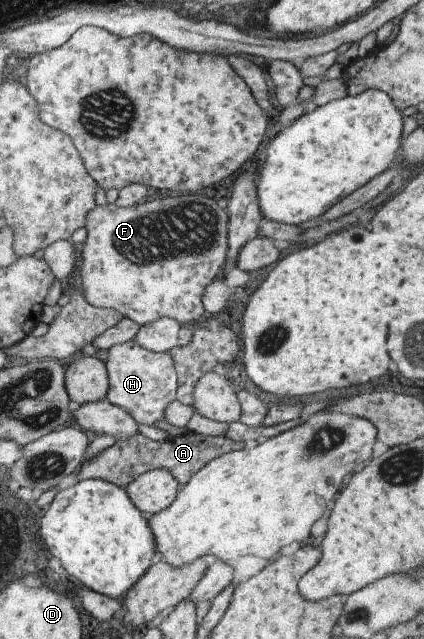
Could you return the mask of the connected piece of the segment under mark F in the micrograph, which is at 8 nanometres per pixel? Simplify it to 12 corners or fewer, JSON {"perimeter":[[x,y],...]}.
{"perimeter":[[197,194],[95,205],[72,278],[139,325],[193,326],[228,249]]}

